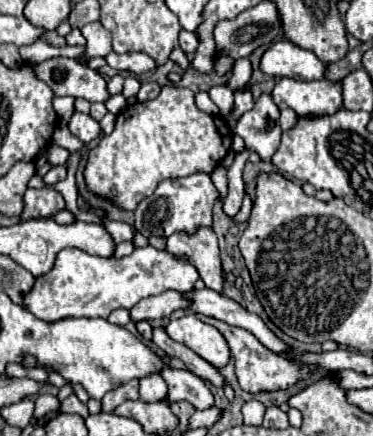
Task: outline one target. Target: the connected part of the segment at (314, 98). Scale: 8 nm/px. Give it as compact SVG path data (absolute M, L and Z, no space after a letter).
M280 78L272 90L272 98L280 108L292 108L300 118L330 116L342 108L342 84L332 80L300 82Z

